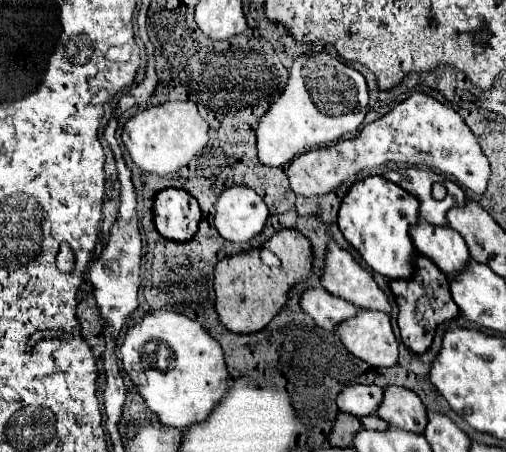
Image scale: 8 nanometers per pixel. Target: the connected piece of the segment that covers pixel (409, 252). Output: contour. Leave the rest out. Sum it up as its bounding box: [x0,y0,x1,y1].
[339,176,419,280]

